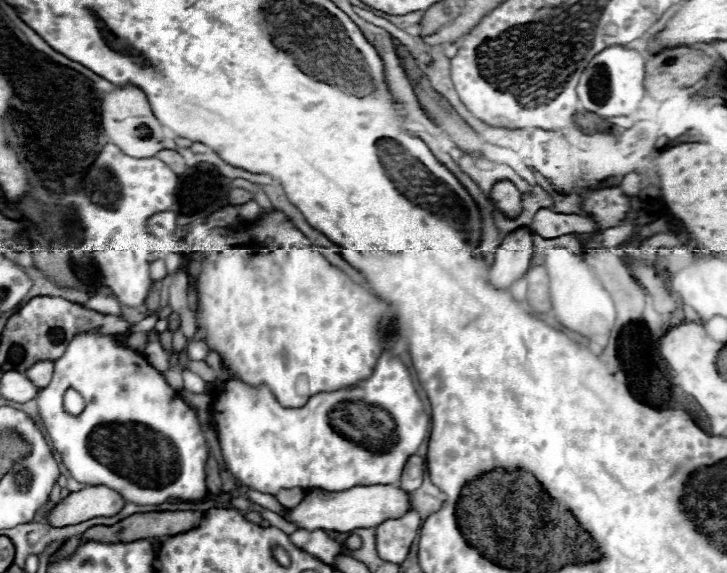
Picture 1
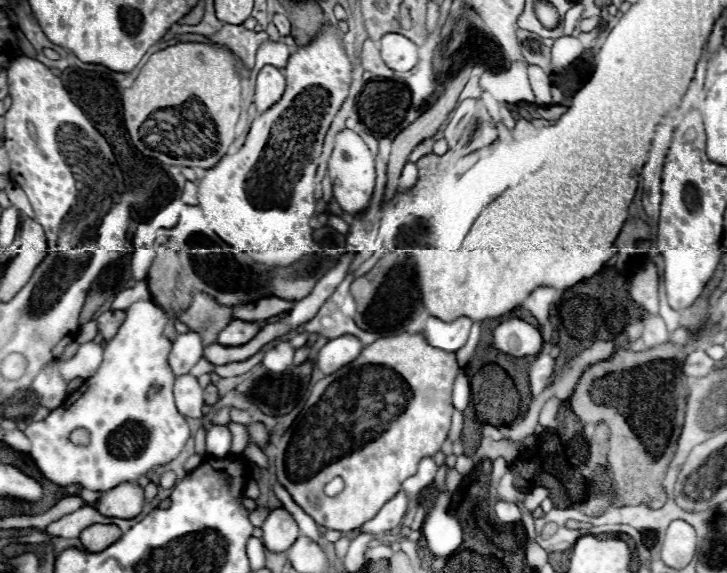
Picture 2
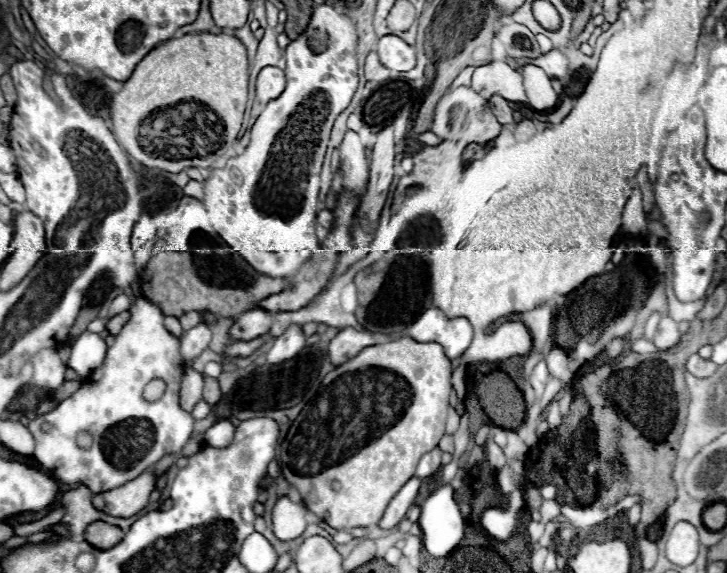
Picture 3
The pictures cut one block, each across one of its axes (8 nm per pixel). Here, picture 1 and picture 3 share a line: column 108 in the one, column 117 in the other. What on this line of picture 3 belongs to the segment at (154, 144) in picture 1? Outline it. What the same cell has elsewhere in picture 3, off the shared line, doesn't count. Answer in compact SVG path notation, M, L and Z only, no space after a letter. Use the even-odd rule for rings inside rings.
M186 34L176 40L168 40L154 48L124 82L122 90L110 100L108 112L112 132L118 144L128 152L130 158L148 168L164 172L182 172L184 168L206 168L224 156L236 140L242 116L248 100L248 54L246 46L230 34ZM158 72L166 74L158 80ZM144 138L144 140L142 140ZM156 138L156 140L152 140Z

